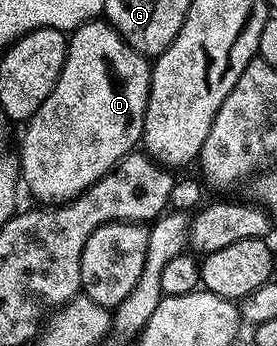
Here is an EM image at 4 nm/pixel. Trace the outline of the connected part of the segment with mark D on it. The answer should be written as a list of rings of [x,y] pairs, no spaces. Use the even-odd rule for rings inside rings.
[[[95,20],[92,22],[82,22],[69,35],[66,44],[66,59],[64,60],[64,68],[60,72],[60,76],[56,80],[56,88],[52,88],[52,92],[48,92],[48,100],[44,100],[44,104],[40,104],[40,108],[25,123],[26,131],[22,134],[22,154],[20,150],[20,178],[30,189],[30,194],[34,198],[39,198],[42,204],[61,204],[71,202],[74,198],[80,197],[85,190],[92,184],[96,184],[109,172],[109,170],[118,165],[118,161],[125,154],[131,153],[141,143],[142,129],[144,128],[144,116],[148,108],[148,92],[150,91],[150,67],[151,59],[145,54],[136,52],[136,48],[132,48],[125,40],[117,34],[113,26],[105,20]]]

